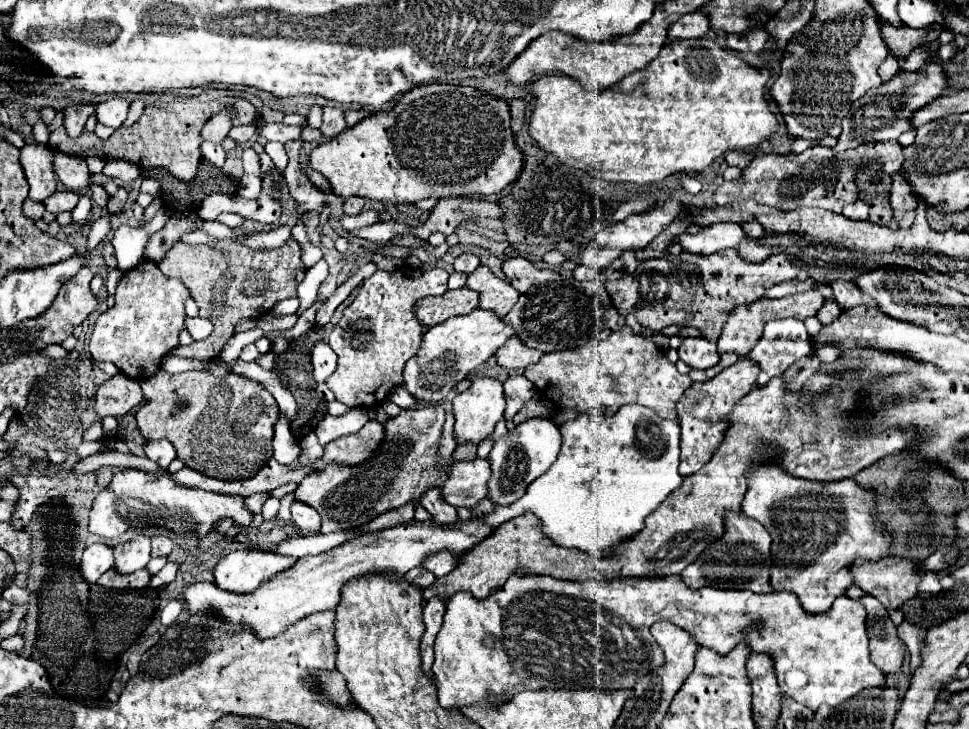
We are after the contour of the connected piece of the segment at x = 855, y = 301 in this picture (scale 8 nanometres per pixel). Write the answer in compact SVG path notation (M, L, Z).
M836 280L830 284L832 290L834 290L834 296L836 296L836 302L840 308L854 308L854 306L860 306L860 304L870 304L870 298L864 296L858 286L854 282L846 282L846 280Z

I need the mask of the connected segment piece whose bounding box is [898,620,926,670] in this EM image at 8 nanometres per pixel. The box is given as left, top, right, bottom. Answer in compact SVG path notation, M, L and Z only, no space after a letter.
M902 622L900 626L898 626L898 636L904 640L904 644L908 646L908 652L910 652L910 666L912 666L912 670L916 670L918 668L918 664L920 664L920 642L924 640L924 634L926 634L926 630L924 628L918 628L916 624L910 624L910 622Z

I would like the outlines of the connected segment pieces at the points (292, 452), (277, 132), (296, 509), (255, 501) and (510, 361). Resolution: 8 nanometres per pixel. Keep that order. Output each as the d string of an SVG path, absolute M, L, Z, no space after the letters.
M278 418L278 422L274 424L274 460L278 460L280 464L292 464L298 460L300 454L300 446L298 442L292 438L290 434L290 426L286 422L286 418Z
M264 124L262 130L260 130L260 136L264 136L266 140L290 142L290 140L300 140L302 138L302 128L286 126L286 124Z
M302 502L292 504L292 522L302 530L310 530L310 532L320 530L320 514Z
M267 493L253 494L247 498L245 498L246 506L251 510L251 512L254 515L261 514L262 506L268 498L269 498L269 496Z
M510 336L510 340L506 340L506 344L502 348L498 348L496 352L498 356L498 364L504 368L526 368L530 364L536 364L542 358L542 352L534 350L534 348L526 348L522 344L522 340L518 340L516 336Z

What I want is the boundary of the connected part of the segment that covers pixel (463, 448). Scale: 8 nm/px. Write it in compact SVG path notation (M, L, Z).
M458 444L452 452L452 464L458 460L474 460L476 458L476 446L474 444Z

